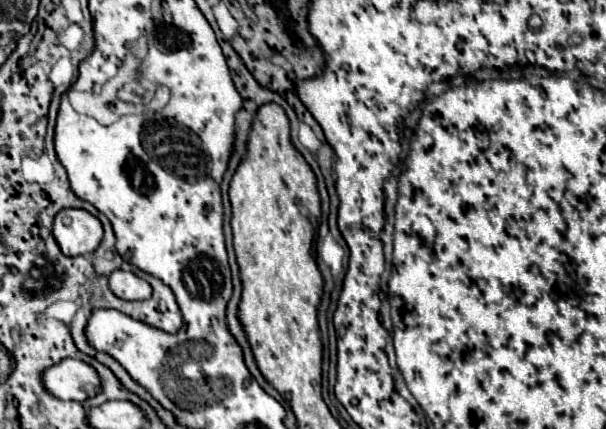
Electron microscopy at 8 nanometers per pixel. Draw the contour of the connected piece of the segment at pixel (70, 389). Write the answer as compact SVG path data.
M74 358L60 360L46 368L40 378L46 392L60 400L86 400L102 390L94 368Z

